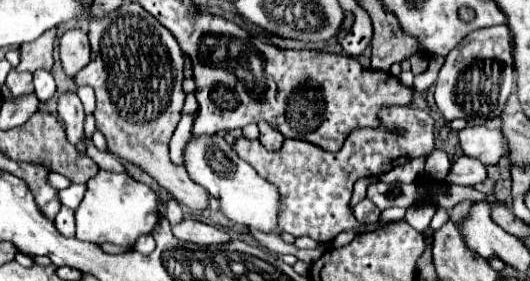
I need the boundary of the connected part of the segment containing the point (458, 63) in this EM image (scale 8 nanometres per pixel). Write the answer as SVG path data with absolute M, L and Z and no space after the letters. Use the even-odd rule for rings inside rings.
M506 24L480 28L468 34L448 56L436 82L436 104L444 118L464 118L468 124L484 124L502 114L514 88L510 30Z

